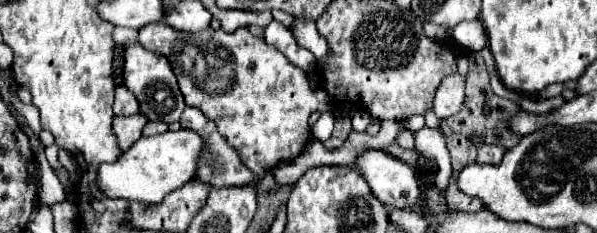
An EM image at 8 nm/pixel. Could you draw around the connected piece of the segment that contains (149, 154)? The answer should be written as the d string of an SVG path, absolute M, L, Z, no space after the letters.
M180 128L178 132L164 132L150 138L140 138L126 150L114 164L102 164L98 168L98 184L102 192L110 198L138 200L146 204L160 202L168 192L180 188L196 176L198 160L206 150L206 142L198 132Z

